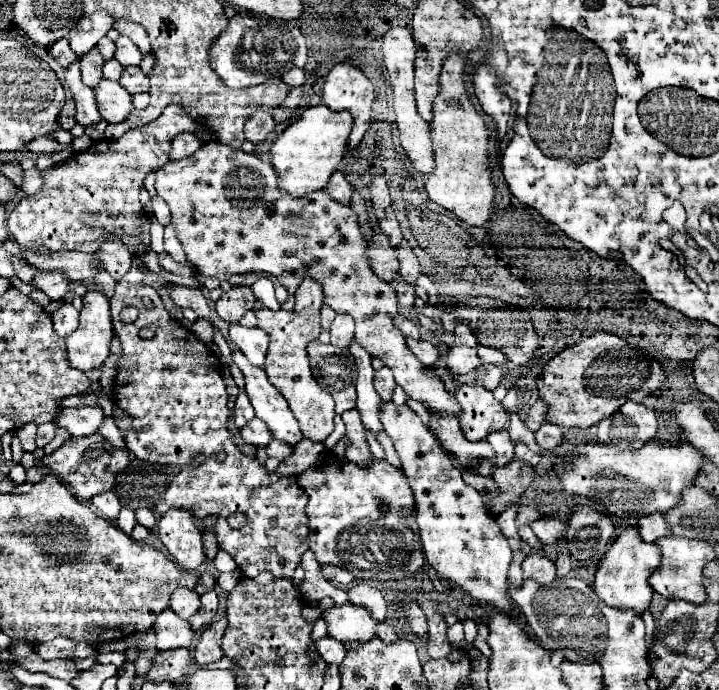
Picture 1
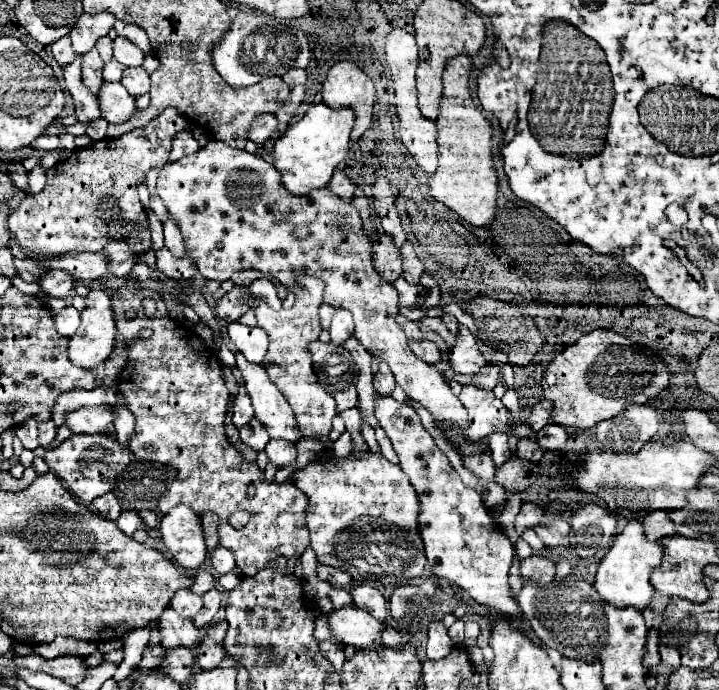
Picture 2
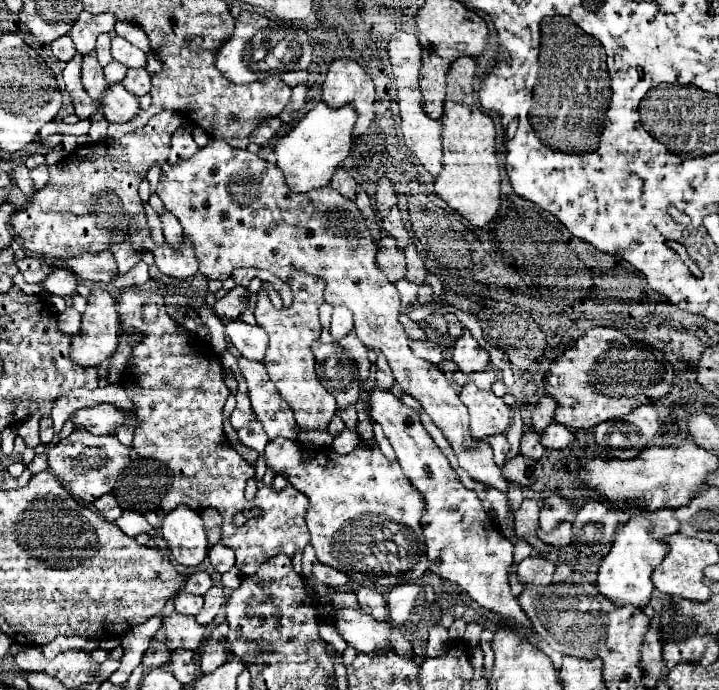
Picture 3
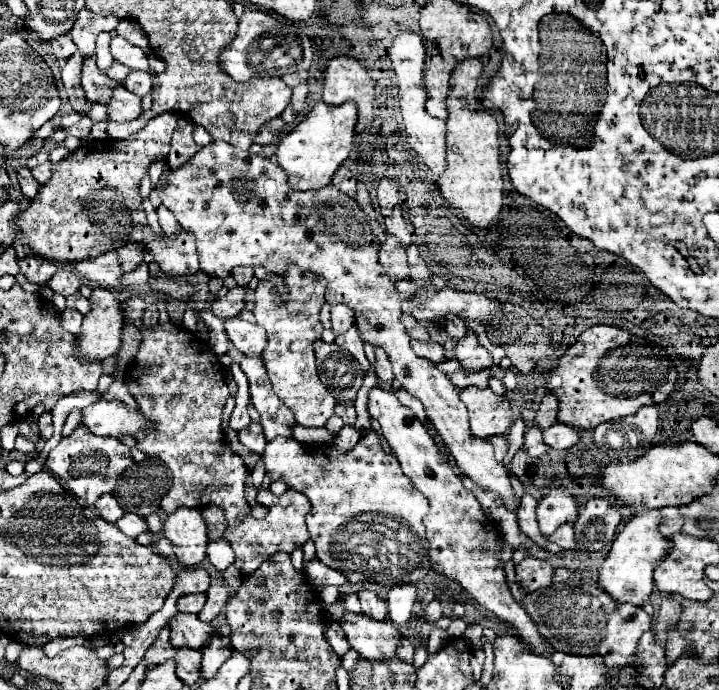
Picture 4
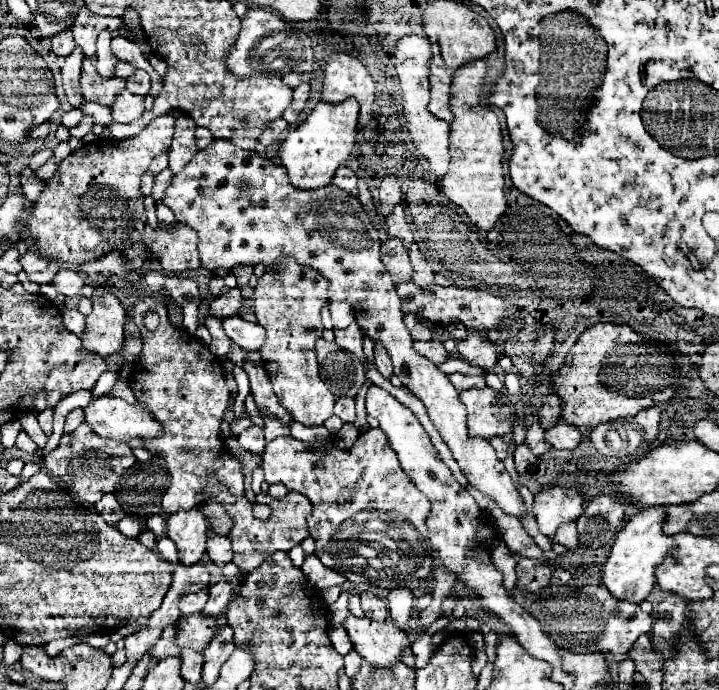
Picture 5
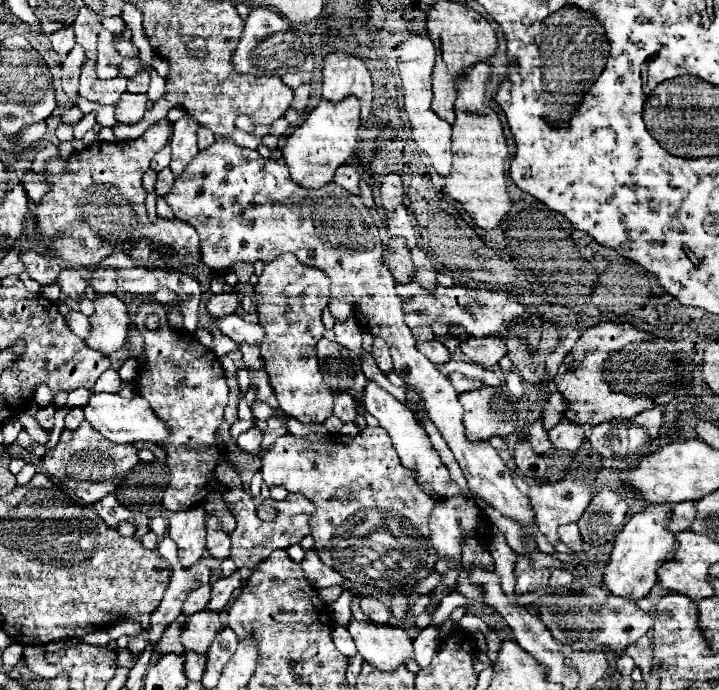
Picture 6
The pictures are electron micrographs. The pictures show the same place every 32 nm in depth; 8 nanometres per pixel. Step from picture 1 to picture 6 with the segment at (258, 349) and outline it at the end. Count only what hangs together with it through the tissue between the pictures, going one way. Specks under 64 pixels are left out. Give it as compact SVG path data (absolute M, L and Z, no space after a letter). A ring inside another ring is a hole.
M230 314L224 318L218 318L220 330L230 336L236 344L248 344L248 346L260 346L264 338L264 328L260 324L248 324L238 314Z

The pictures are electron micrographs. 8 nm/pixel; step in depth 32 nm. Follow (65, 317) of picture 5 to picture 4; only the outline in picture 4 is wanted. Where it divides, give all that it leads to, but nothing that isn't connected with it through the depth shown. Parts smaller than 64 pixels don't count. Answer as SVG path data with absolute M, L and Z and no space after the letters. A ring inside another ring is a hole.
M66 308L62 314L60 314L60 324L66 332L70 334L78 334L80 332L80 326L82 326L82 314L78 310L72 310L72 308Z

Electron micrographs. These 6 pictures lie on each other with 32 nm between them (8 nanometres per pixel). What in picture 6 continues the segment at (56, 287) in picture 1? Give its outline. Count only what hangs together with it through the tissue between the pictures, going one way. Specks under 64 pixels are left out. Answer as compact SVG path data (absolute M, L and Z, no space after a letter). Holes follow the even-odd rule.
M66 268L58 274L56 278L56 284L60 286L60 290L68 296L68 298L82 298L84 296L84 288L88 286L86 278L78 272L78 270L72 270L72 268Z

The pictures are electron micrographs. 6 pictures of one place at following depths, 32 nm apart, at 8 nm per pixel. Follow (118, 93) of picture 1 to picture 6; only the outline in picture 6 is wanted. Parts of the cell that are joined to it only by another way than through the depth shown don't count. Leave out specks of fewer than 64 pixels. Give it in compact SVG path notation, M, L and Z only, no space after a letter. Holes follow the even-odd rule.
M124 92L118 100L118 104L114 106L114 118L122 124L134 124L142 118L142 114L146 112L146 94L130 94Z

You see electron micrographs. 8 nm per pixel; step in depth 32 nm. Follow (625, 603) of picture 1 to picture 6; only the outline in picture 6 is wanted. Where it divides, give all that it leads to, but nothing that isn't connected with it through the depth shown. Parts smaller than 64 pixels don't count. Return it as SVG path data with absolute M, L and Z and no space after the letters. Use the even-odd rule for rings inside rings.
M650 504L646 506L646 510L634 514L628 520L624 530L614 540L614 548L604 570L604 584L614 596L622 596L634 602L648 596L648 592L658 580L656 578L658 566L664 564L676 548L676 538L672 532L668 532L668 524L670 524L668 504Z

